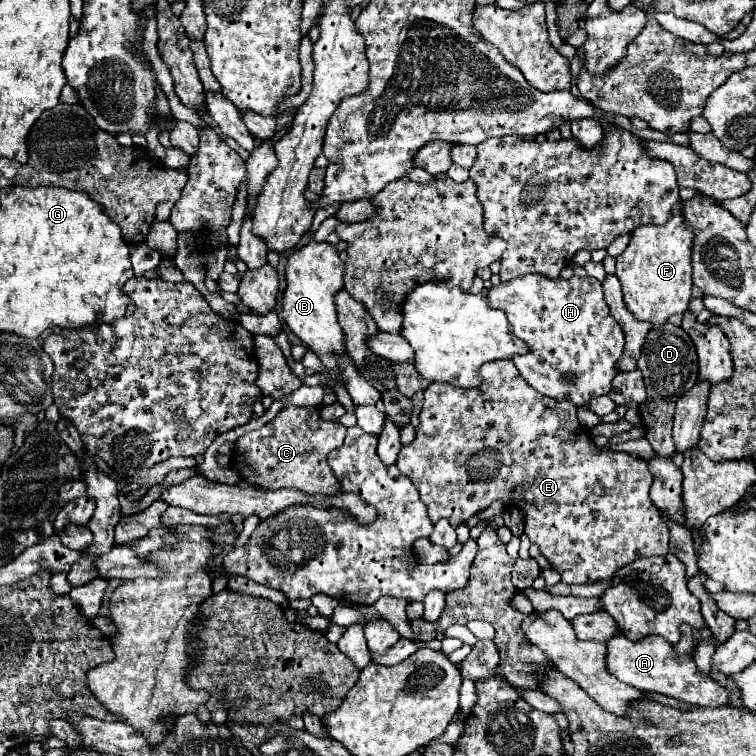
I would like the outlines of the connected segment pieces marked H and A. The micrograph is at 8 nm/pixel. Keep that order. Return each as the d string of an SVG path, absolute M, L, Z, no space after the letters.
M528 274L518 276L510 282L500 282L498 286L492 286L488 290L488 302L492 308L504 310L508 316L508 322L514 330L514 336L524 340L530 348L530 352L512 356L514 366L518 368L520 376L540 394L556 398L556 400L570 400L576 406L588 406L590 400L604 396L610 392L610 384L620 370L616 368L622 352L624 352L624 332L616 324L616 320L608 312L608 304L602 296L602 284L592 278L580 278L572 276L570 280L556 278L548 280L540 274Z
M624 634L606 640L606 668L620 682L630 684L642 692L658 692L672 696L676 700L684 700L708 708L720 708L728 702L728 694L722 686L718 686L710 676L702 676L696 670L694 660L676 658L672 652L672 644L656 634L644 636L642 640L636 642L628 640Z

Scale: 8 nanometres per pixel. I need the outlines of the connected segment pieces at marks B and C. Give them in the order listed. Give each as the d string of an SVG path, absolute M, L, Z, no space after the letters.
M310 240L300 250L292 252L286 260L286 290L282 294L282 316L286 326L306 344L310 346L328 370L328 376L334 376L342 382L340 370L336 368L336 360L332 352L346 352L344 334L336 318L334 294L344 286L344 264L338 256L338 250L330 242Z
M286 406L260 430L248 432L236 440L232 450L232 464L252 486L296 488L308 494L332 496L340 490L340 486L336 484L336 478L326 464L326 454L334 448L340 448L344 438L346 426L320 420L320 408Z

